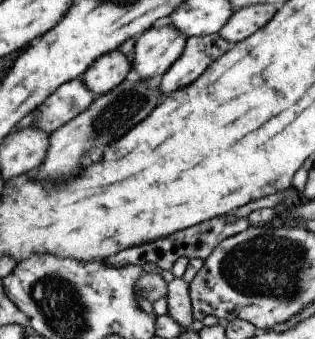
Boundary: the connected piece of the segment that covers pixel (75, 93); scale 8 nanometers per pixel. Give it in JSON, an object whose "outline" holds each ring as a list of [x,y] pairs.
{"outline":[[[82,79],[66,82],[35,109],[32,126],[51,134],[90,107],[95,98]]]}

